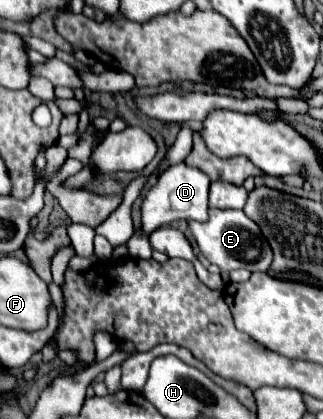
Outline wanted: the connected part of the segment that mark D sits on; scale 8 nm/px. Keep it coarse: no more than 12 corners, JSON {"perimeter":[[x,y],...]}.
{"perimeter":[[182,162],[142,202],[142,232],[208,220],[210,180]]}

